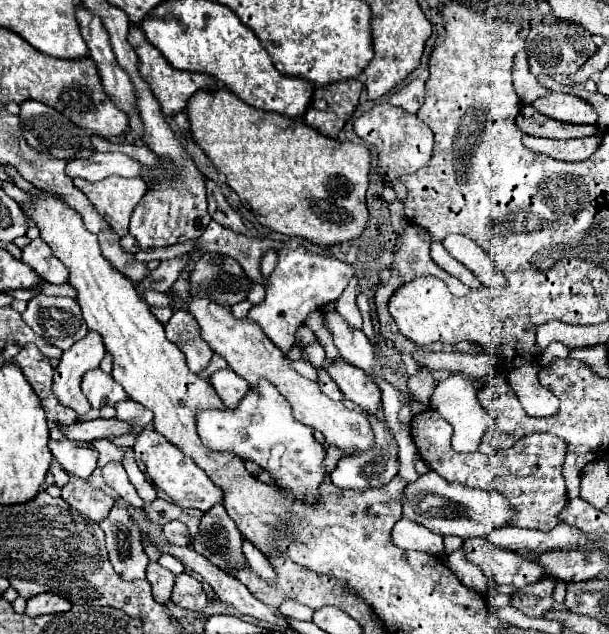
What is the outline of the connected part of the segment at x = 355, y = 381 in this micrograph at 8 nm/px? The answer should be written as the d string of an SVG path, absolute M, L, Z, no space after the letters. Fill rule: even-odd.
M340 358L340 360L328 362L324 366L324 370L338 384L338 388L342 390L346 400L354 402L356 406L360 406L366 412L378 410L380 390L376 388L376 384L372 384L372 380L368 380L368 376L364 376L364 372L360 372L360 368L352 368L352 364L348 364L346 360Z

